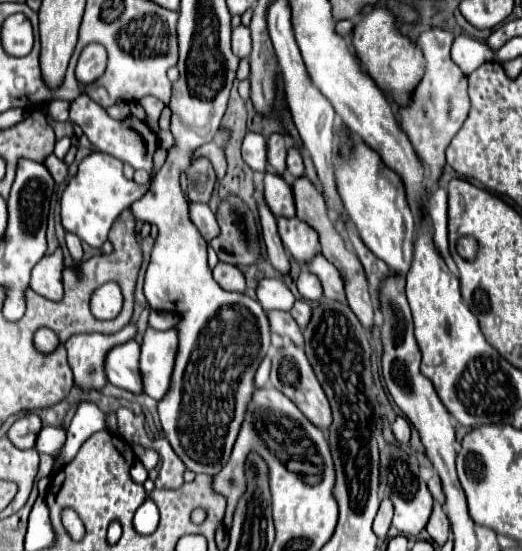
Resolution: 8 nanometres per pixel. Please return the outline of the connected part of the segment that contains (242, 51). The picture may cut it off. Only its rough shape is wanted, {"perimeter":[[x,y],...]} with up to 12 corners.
{"perimeter":[[246,26],[232,30],[232,50],[238,58],[250,56],[252,40]]}

